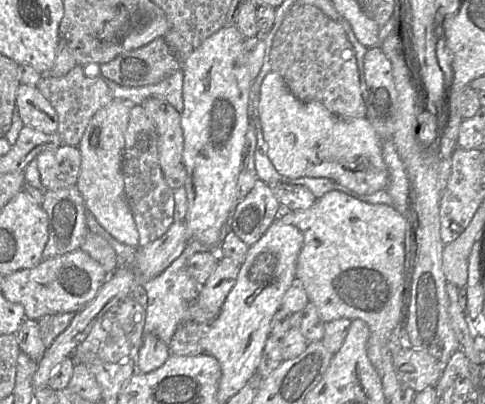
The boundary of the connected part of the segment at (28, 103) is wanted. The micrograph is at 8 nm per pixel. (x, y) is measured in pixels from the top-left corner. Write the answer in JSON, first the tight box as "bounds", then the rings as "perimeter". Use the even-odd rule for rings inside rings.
{"bounds":[16,85,58,134],"perimeter":[[[20,85],[16,93],[16,105],[25,126],[46,134],[58,129],[58,115],[37,86]]]}

